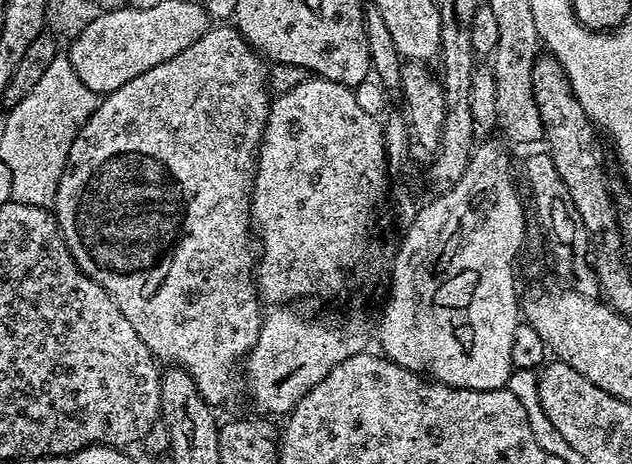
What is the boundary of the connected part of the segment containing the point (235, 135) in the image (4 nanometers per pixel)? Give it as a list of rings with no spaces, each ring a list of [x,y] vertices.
[[[211,25],[210,29],[204,32],[204,36],[200,36],[196,44],[188,44],[188,48],[180,52],[180,56],[172,56],[172,60],[164,60],[164,64],[148,68],[148,72],[128,80],[128,84],[116,88],[99,101],[94,115],[82,125],[68,152],[66,166],[52,203],[58,228],[62,231],[62,239],[66,241],[66,247],[78,267],[110,293],[120,312],[128,316],[132,328],[136,328],[140,340],[144,340],[155,359],[163,363],[171,362],[168,363],[171,367],[185,371],[211,408],[218,408],[237,396],[238,361],[241,358],[243,361],[253,350],[256,336],[260,336],[264,317],[263,303],[256,285],[256,242],[252,237],[250,207],[258,145],[262,143],[271,101],[268,66],[262,55],[247,44],[237,25]]]

